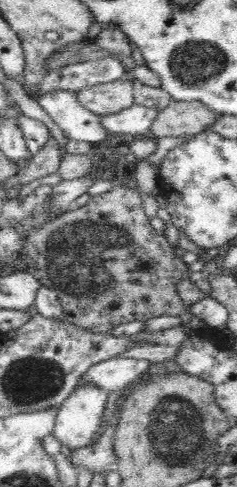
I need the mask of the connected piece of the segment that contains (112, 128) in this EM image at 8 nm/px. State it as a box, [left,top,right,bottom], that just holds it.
[99,103,157,136]

